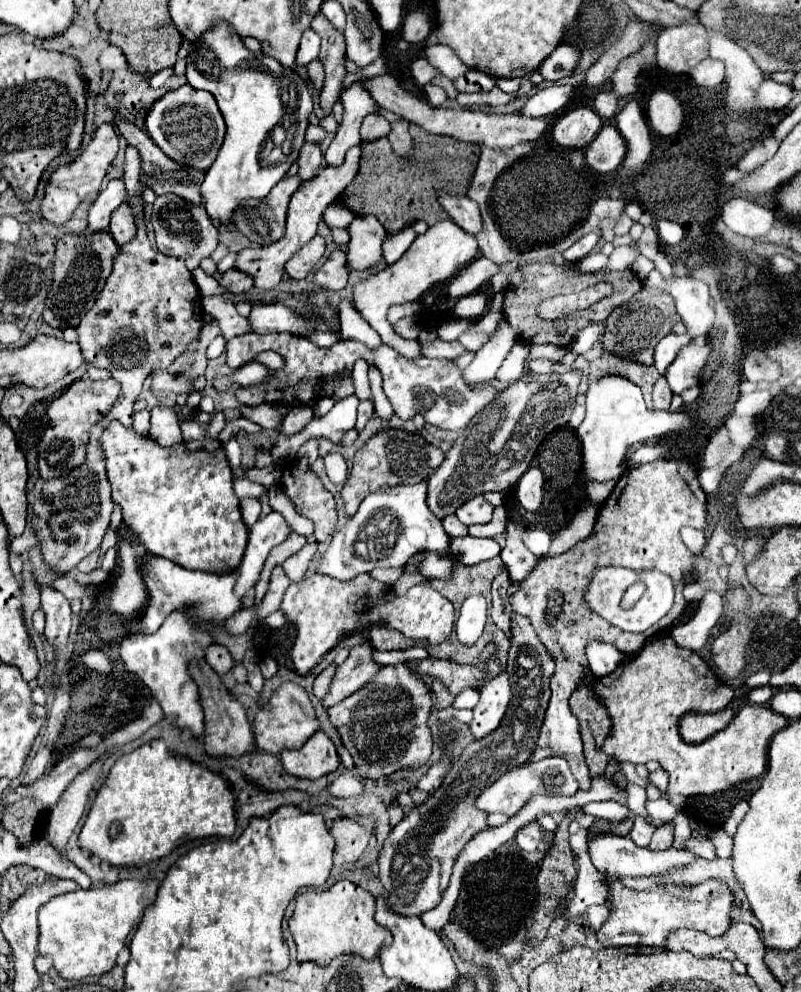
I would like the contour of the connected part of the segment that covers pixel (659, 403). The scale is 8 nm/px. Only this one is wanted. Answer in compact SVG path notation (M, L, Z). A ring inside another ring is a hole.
M661 377L657 383L655 383L655 389L653 389L653 403L655 403L655 409L669 409L671 405L671 389L665 381L665 377Z

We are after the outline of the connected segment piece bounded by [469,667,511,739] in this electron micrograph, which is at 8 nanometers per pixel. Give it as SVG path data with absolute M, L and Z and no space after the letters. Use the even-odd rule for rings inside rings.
M503 667L501 673L495 679L491 679L487 685L483 685L479 693L481 693L481 701L473 709L475 717L473 717L473 723L469 725L475 739L483 739L489 733L493 733L501 725L507 713L507 705L511 701L507 667Z

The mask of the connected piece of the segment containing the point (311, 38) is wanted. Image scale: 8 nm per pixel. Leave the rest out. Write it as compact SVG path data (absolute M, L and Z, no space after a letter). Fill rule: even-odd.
M305 29L303 37L301 37L301 45L299 45L299 53L297 53L297 63L299 65L307 65L311 63L317 55L319 55L319 35L313 29Z

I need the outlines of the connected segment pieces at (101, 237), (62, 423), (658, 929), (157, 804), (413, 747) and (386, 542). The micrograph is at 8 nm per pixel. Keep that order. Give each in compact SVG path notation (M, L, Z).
M107 231L85 233L79 237L77 235L61 237L53 261L53 283L43 311L45 323L49 323L55 329L77 327L81 317L93 307L97 295L101 293L117 253L119 253L119 245L113 241L113 237Z
M81 377L73 381L57 399L51 401L47 407L47 417L49 417L49 427L45 429L41 441L39 441L39 473L41 479L53 479L67 475L71 469L79 467L85 461L85 447L89 441L89 429L101 421L115 399L119 397L121 385L115 379L105 379L105 381L93 381L87 377Z
M707 879L701 885L653 885L645 891L633 891L621 881L611 881L609 893L609 917L597 929L597 939L603 947L665 947L669 933L677 929L695 929L711 937L719 937L729 929L731 911L735 907L735 895L721 879Z
M153 739L115 761L91 803L79 833L79 847L115 867L141 867L169 855L185 841L199 837L231 837L235 827L235 795L229 791L227 783L209 769L201 769L199 765L169 753L163 739Z
M397 663L397 665L381 667L381 671L375 675L375 681L363 685L363 689L343 699L343 703L329 707L327 713L333 727L339 731L343 745L353 755L357 773L363 779L379 779L379 777L391 777L395 771L401 769L419 769L429 761L433 749L433 733L429 729L431 705L433 705L431 691L425 685L425 681L405 663Z
M427 481L367 495L359 511L333 535L329 549L319 555L315 571L339 581L351 581L375 567L401 567L423 549L449 549L449 535L427 507Z

